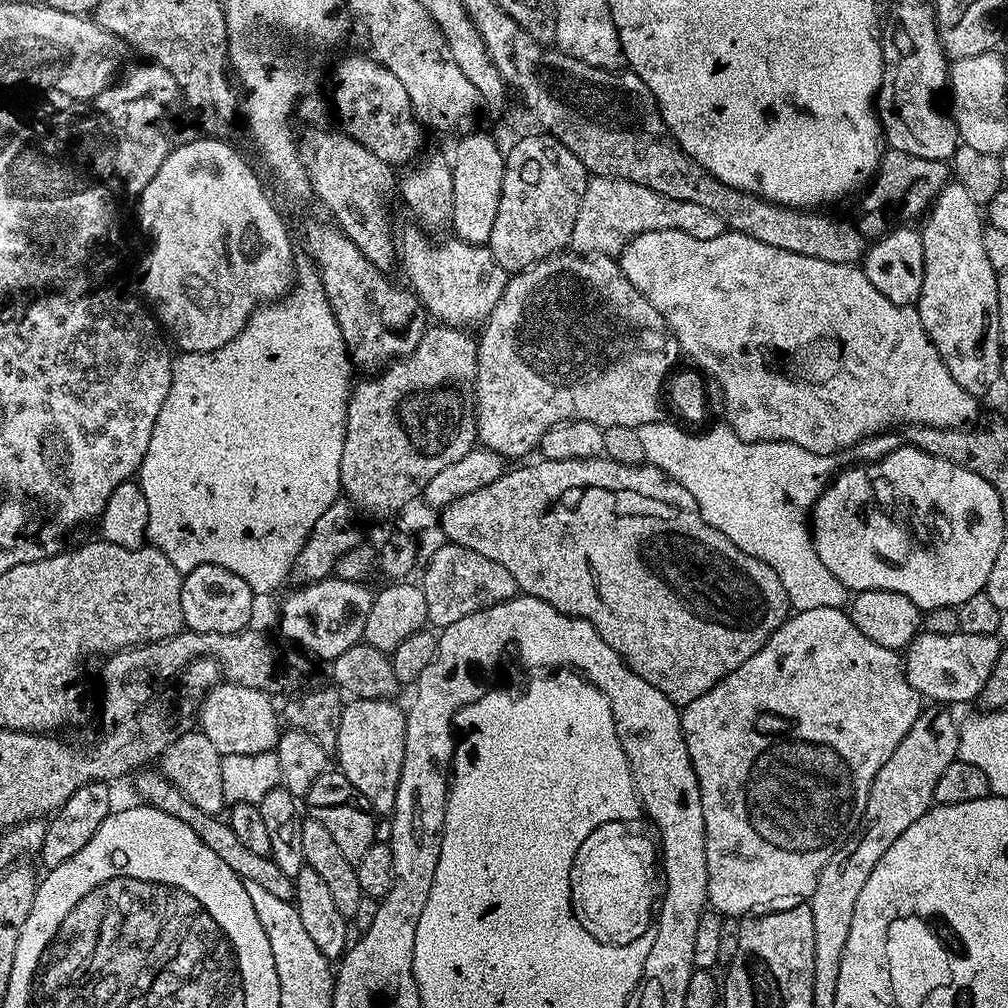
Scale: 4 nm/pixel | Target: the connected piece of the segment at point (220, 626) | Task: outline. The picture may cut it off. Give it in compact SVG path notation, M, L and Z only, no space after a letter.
M203 564L182 576L182 618L189 632L234 634L243 632L252 620L254 597L250 586L230 570L213 564Z

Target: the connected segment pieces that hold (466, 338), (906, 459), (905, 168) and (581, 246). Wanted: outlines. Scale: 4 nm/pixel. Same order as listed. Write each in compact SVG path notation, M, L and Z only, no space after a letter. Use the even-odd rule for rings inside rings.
M432 326L409 356L394 360L369 380L355 385L346 410L346 438L342 442L340 488L361 513L392 516L424 491L426 482L445 466L451 466L477 443L476 375L478 343L471 331L447 326Z
M903 446L896 448L890 454L886 454L875 462L860 462L855 466L848 466L845 470L837 471L831 484L825 488L824 493L816 500L812 507L810 527L812 530L812 545L822 558L822 566L846 586L849 593L869 592L872 589L882 589L894 594L902 594L914 602L921 610L929 608L956 608L966 602L968 598L983 593L986 586L986 578L990 578L990 569L994 566L994 558L998 555L998 546L1002 546L1002 538L1006 535L1006 518L1002 514L1002 506L998 502L998 494L986 478L966 470L962 466L954 466L954 462L946 462L942 458L934 458L926 454L921 448L915 446Z
M888 148L880 158L876 175L863 189L860 200L858 227L865 237L879 238L889 231L892 222L916 222L927 213L932 201L950 180L950 168L945 161L934 158L918 158L902 150ZM916 220L916 221L912 221Z
M592 176L586 194L582 194L582 206L578 206L571 247L580 254L616 258L638 234L675 228L694 238L718 238L718 234L726 231L722 218L706 210L706 206L675 200L658 194L658 190L638 186L638 182L626 182L613 176Z

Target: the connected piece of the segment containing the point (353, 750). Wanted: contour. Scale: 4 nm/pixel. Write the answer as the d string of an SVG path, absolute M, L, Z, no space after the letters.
M349 699L338 722L334 760L338 770L350 778L350 786L362 793L377 817L391 817L398 798L398 778L402 778L402 758L406 754L406 712L392 700Z

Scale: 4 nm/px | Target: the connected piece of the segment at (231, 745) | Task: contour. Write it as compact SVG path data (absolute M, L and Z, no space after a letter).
M222 682L204 696L200 704L198 728L206 734L206 738L210 738L210 742L214 742L214 750L218 750L221 757L262 754L275 749L282 731L282 720L268 694L262 688Z

